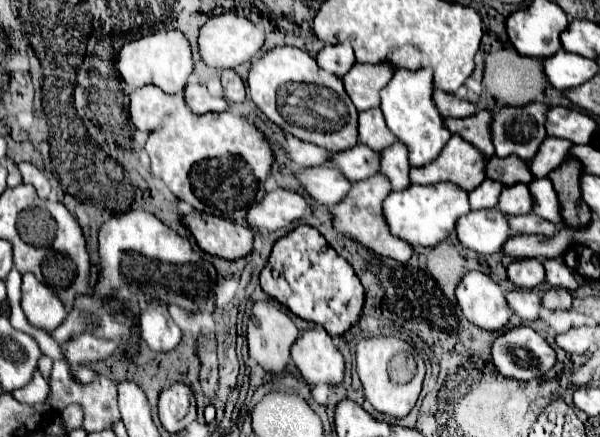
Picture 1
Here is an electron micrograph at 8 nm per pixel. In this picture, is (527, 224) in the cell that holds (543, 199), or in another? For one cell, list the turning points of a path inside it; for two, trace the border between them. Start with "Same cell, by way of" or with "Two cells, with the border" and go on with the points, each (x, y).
Two cells, with the border (532, 211), (535, 214), (537, 214), (538, 217), (544, 218), (547, 222), (552, 222), (553, 224), (555, 224), (557, 228)

